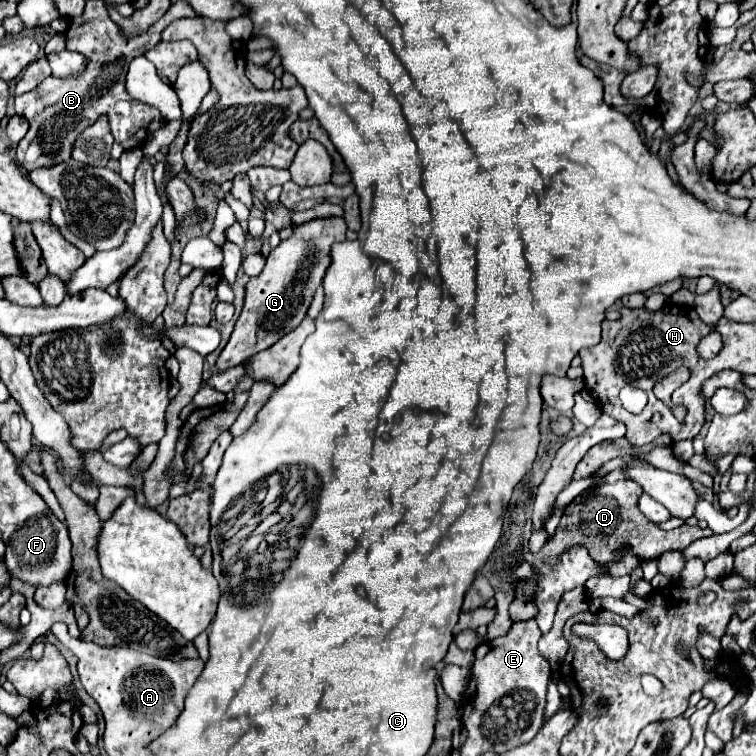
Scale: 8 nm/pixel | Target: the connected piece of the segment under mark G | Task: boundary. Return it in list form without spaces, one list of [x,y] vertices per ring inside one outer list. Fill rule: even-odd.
[[[342,218],[310,220],[306,224],[294,226],[292,236],[282,240],[266,258],[266,266],[260,276],[246,284],[246,298],[240,318],[236,320],[234,332],[224,346],[216,368],[220,372],[244,364],[248,358],[264,348],[276,344],[282,336],[292,332],[306,316],[316,288],[322,284],[326,270],[332,264],[330,246],[334,242],[346,240],[346,222]]]

